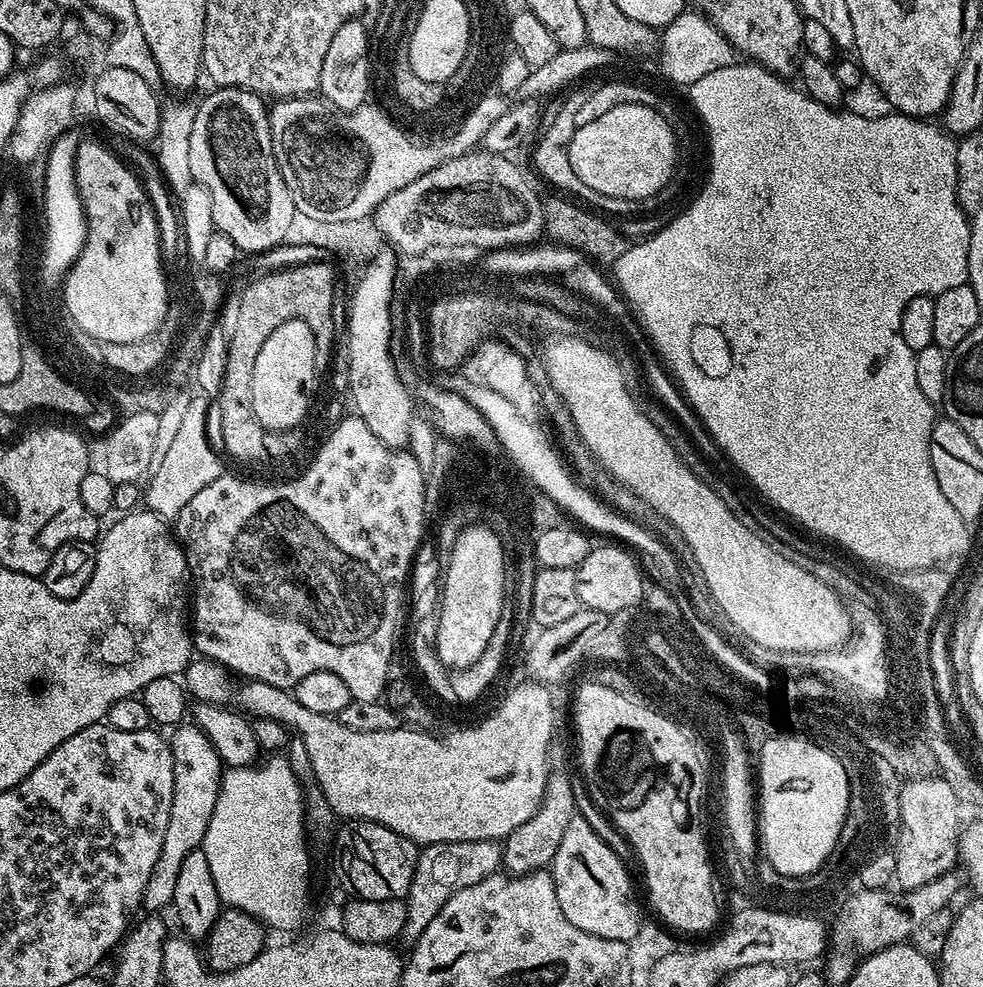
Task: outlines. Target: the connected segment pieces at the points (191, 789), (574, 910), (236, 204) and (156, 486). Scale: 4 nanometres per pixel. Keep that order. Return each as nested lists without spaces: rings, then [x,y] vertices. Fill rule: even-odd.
[[[184,722],[170,736],[173,754],[173,806],[169,818],[167,840],[158,854],[153,873],[146,882],[143,907],[152,914],[159,913],[159,908],[168,908],[174,898],[174,886],[178,882],[178,870],[182,870],[182,862],[186,854],[190,854],[204,842],[207,826],[218,801],[222,765],[212,739],[202,728],[191,722]]]
[[[577,814],[570,826],[566,826],[562,846],[558,846],[558,854],[554,854],[550,865],[562,914],[578,930],[586,930],[586,934],[607,940],[635,941],[640,934],[642,916],[632,893],[632,880],[624,868],[627,868],[625,861],[619,860],[614,850],[591,829],[586,818]]]
[[[217,87],[204,101],[199,101],[190,135],[190,170],[195,183],[210,194],[213,202],[215,231],[226,235],[241,253],[259,254],[278,247],[289,239],[292,219],[298,213],[290,190],[276,165],[276,151],[272,149],[272,130],[268,121],[269,109],[255,92],[244,88]]]
[[[193,398],[189,410],[183,417],[182,426],[170,442],[170,450],[163,459],[159,471],[150,477],[146,484],[146,508],[149,512],[155,512],[157,516],[174,518],[198,494],[198,490],[206,490],[210,482],[214,482],[222,474],[220,468],[221,453],[211,448],[207,438],[207,412],[209,405]]]

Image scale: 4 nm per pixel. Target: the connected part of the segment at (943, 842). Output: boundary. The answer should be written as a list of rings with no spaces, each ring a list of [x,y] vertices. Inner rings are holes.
[[[939,775],[920,776],[917,780],[905,779],[900,786],[900,832],[894,847],[896,854],[896,879],[901,889],[926,886],[944,872],[953,871],[958,860],[958,843],[962,822],[956,817],[960,799],[954,794],[950,782]]]

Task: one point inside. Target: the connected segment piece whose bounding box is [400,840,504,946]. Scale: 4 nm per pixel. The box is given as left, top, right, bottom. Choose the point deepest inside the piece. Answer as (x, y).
(442, 869)

